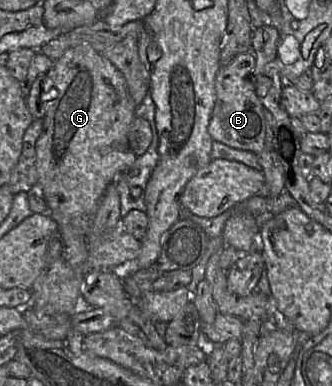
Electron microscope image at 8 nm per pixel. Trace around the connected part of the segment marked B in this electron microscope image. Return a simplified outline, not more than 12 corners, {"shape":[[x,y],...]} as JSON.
{"shape":[[252,49],[220,67],[208,132],[257,155],[270,196],[284,169],[265,148]]}

